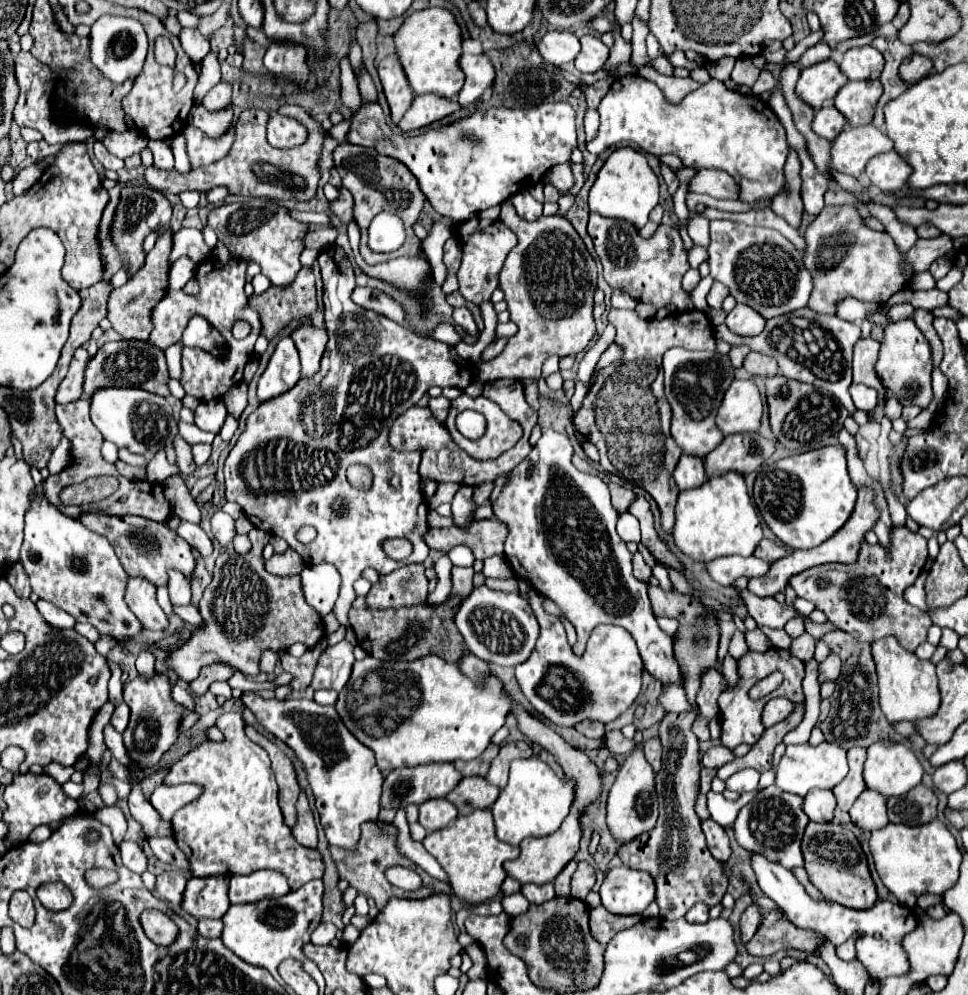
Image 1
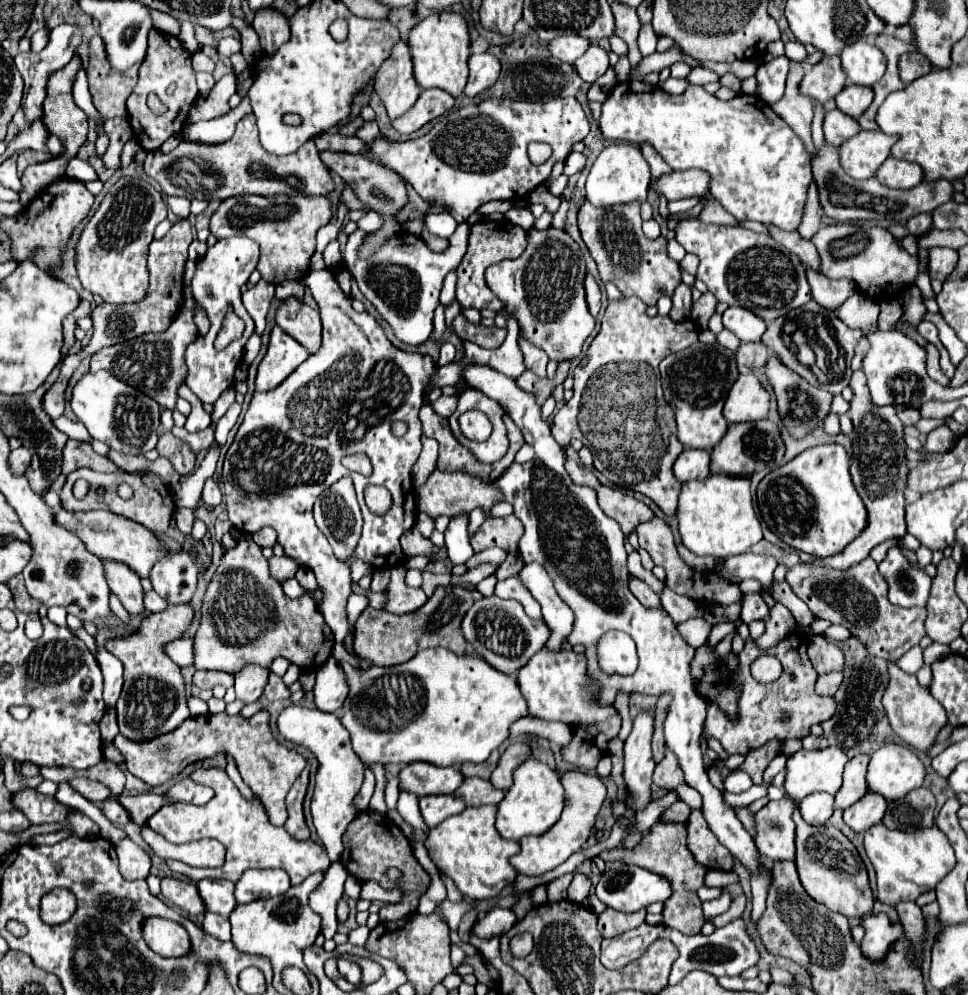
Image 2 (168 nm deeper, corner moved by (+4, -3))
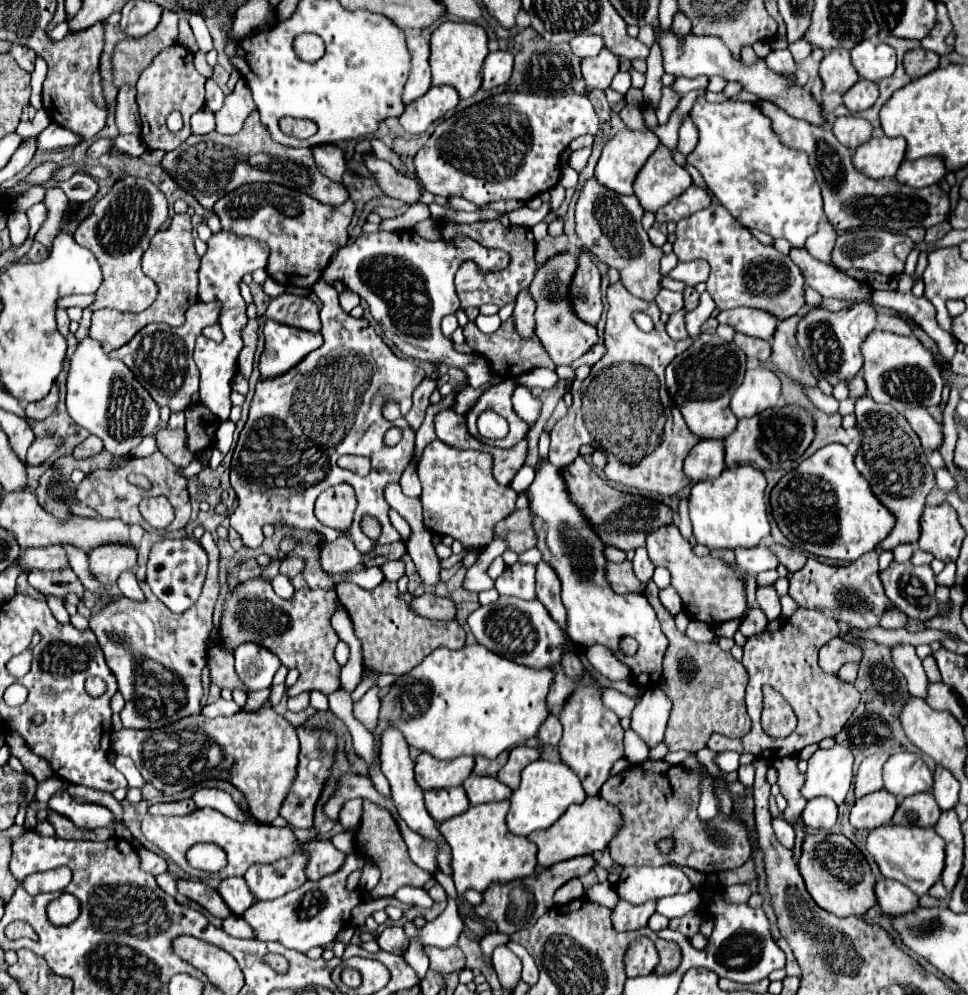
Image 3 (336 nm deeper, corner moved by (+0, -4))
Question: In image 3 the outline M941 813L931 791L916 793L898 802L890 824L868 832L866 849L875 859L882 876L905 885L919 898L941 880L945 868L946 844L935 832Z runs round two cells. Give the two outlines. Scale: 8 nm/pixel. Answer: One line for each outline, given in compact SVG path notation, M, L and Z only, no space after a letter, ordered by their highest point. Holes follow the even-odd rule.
M931 791L916 793L898 802L890 824L935 828L941 813L942 810L939 808Z
M882 825L868 832L866 849L875 859L884 878L897 881L915 893L919 898L942 877L945 868L945 841L935 828Z

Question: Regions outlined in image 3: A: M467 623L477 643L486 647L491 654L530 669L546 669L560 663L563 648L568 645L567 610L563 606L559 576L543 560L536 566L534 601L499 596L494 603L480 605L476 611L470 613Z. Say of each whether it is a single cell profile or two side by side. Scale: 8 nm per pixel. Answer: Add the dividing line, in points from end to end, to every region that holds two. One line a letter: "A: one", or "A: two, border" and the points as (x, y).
A: two, border (536, 597), (551, 617), (566, 636)

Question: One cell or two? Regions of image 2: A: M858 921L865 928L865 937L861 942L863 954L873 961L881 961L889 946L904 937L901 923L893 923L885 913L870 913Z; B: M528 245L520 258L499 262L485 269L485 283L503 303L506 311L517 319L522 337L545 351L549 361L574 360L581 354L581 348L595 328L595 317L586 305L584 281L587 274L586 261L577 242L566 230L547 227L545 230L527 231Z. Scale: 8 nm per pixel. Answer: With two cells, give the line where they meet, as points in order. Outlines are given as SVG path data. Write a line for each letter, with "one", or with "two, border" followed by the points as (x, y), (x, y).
A: one
B: one

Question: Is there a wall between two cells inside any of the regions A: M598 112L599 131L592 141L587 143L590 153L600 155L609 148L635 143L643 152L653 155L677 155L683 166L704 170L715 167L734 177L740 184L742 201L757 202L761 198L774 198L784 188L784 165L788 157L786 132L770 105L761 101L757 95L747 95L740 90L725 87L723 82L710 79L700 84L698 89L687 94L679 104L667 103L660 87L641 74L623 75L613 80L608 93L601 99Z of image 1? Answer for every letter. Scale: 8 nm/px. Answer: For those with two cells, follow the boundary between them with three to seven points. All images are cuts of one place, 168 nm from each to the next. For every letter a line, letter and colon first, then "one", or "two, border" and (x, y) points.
A: one

